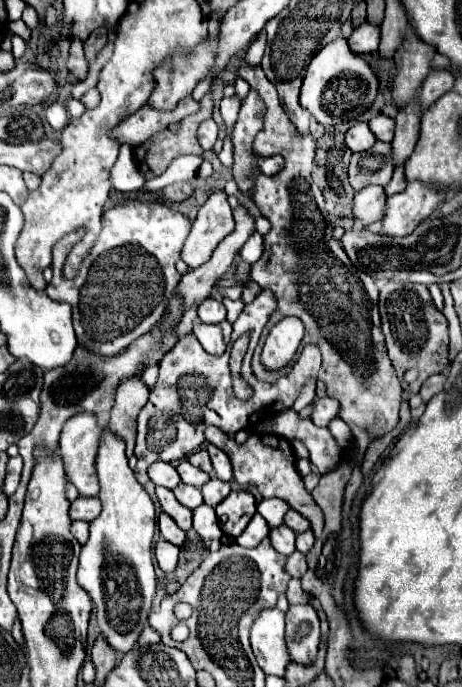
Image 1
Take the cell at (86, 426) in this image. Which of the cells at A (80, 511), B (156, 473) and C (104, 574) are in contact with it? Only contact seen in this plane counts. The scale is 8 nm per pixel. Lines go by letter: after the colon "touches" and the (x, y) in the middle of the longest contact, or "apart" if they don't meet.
A: touches (88, 496)
B: apart
C: touches (93, 461)

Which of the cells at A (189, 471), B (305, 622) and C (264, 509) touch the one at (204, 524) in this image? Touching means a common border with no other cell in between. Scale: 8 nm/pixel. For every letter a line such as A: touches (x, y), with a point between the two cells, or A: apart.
A: apart
B: apart
C: apart

